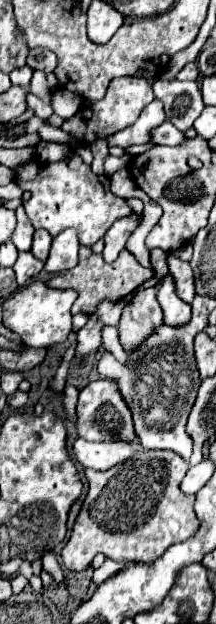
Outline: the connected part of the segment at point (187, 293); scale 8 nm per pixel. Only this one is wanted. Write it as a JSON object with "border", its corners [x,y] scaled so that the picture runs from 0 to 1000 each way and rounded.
{"border":[[[782,404],[773,426],[782,426],[782,439],[810,446],[810,462],[819,462],[829,478],[847,484],[884,487],[903,478],[903,458],[894,458],[894,433],[884,433],[875,420],[819,413],[801,404]]]}

